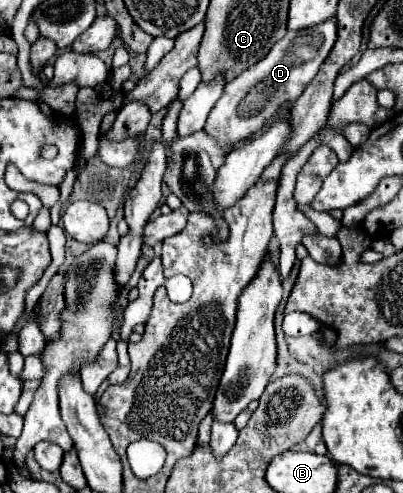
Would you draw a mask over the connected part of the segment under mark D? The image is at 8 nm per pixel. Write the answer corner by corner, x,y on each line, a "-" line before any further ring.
335,17
309,29
287,31
283,41
277,41
277,45
273,45
265,59
261,59
257,65
253,65
253,69
247,69
245,73
241,73
239,77
225,85
223,95
211,109
203,129
211,139
219,143
223,155
231,153
241,141
247,141
251,135
259,133
267,119
271,119
281,105
297,101
305,85
317,75
317,69
331,53
335,41
337,41

